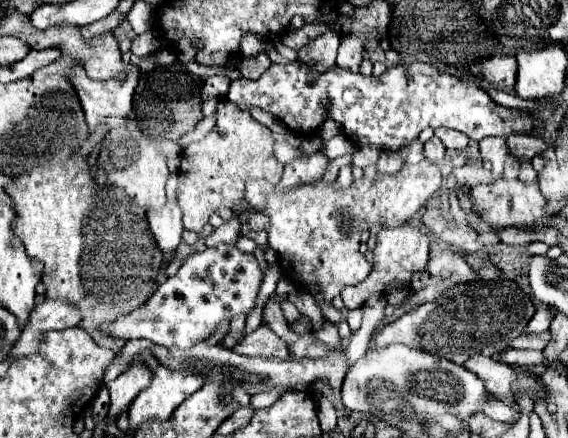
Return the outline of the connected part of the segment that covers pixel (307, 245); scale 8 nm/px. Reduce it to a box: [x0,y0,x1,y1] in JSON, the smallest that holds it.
[243,160,441,302]

